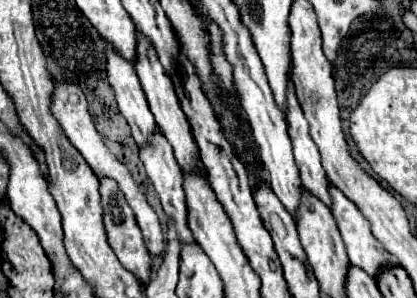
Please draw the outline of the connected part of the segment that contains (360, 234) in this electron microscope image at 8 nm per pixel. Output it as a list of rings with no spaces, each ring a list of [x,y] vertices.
[[[328,182],[328,190],[332,196],[330,210],[340,228],[350,262],[366,270],[370,276],[376,276],[386,264],[398,264],[396,258],[392,258],[392,254],[388,254],[372,236],[370,224],[360,210],[336,186],[332,186],[332,182]]]

